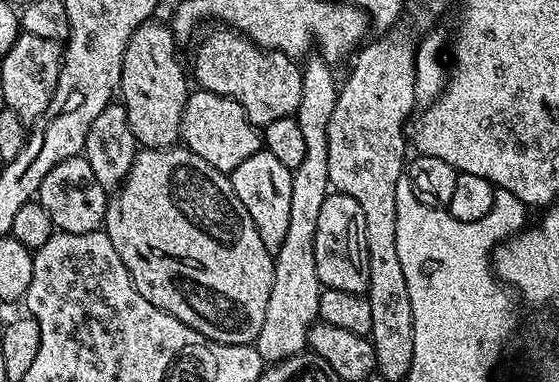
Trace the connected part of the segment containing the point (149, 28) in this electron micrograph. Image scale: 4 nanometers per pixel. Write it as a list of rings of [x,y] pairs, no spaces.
[[[150,20],[133,33],[123,56],[119,94],[131,124],[131,132],[142,147],[150,150],[178,145],[183,108],[191,93],[186,67],[185,70],[181,67],[173,45],[172,29],[168,25],[160,26],[157,20]]]

